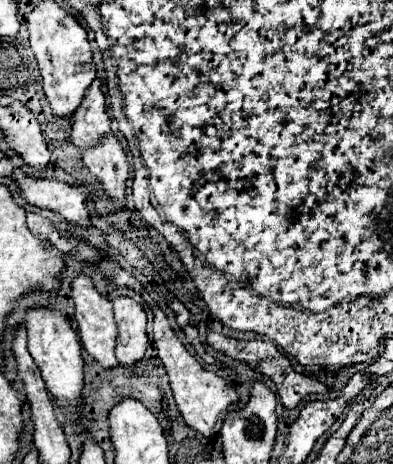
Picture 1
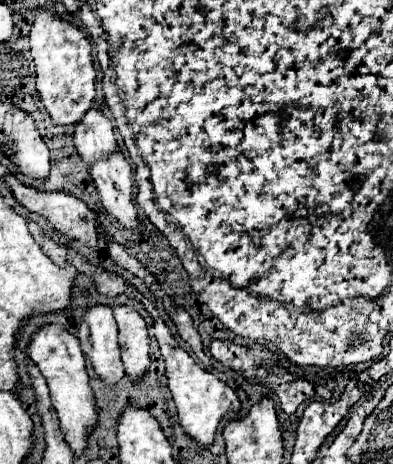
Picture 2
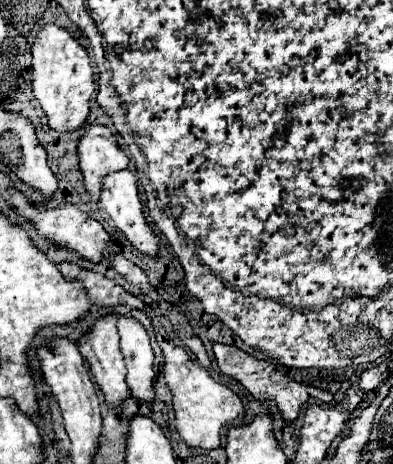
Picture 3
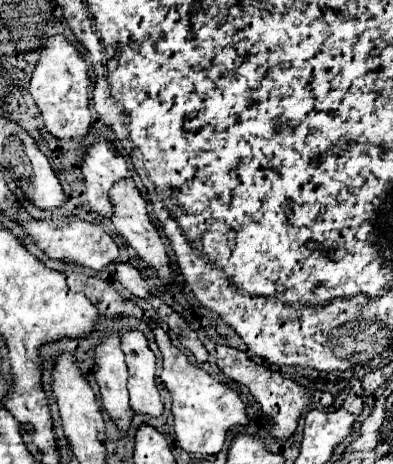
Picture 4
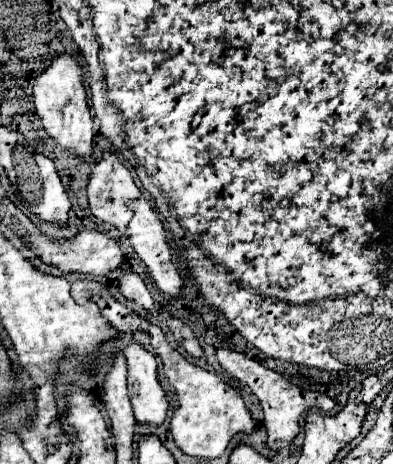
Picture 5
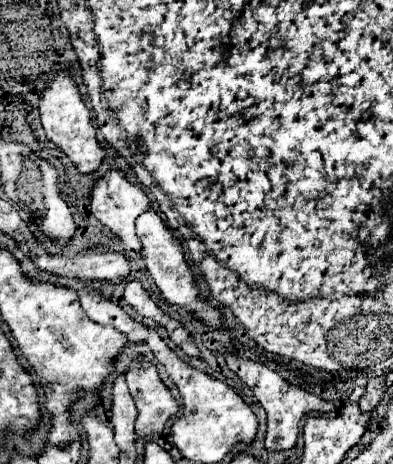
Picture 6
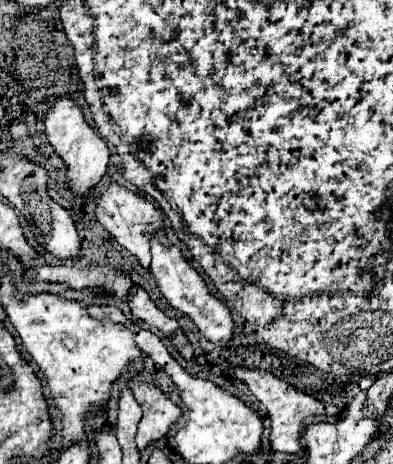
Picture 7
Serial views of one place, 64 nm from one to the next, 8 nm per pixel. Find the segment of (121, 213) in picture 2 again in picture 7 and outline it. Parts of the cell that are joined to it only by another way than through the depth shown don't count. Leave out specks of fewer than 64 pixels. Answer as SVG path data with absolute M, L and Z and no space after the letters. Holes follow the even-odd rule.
M158 232L150 234L150 252L152 252L152 264L150 264L150 272L162 292L162 296L180 312L188 314L194 324L200 328L200 332L216 344L226 344L232 338L232 316L230 310L224 302L220 302L216 296L210 296L210 290L206 288L204 280L200 278L200 274L186 262L186 258L182 256L180 248L176 244L164 246L158 238Z

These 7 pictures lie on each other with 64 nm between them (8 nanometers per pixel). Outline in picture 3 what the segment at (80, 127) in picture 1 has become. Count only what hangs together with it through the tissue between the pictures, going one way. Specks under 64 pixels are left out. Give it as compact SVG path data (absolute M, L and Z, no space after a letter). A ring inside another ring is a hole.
M86 122L84 136L78 140L78 156L86 190L94 202L100 198L100 176L128 166L128 158L118 146L116 136L108 126L98 122Z

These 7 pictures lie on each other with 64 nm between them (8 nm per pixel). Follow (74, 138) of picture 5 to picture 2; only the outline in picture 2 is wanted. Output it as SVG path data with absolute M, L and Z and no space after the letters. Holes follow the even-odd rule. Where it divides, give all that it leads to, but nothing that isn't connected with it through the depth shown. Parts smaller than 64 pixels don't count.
M40 10L30 30L30 54L36 64L36 88L52 122L76 124L96 96L96 70L90 40L66 18Z

